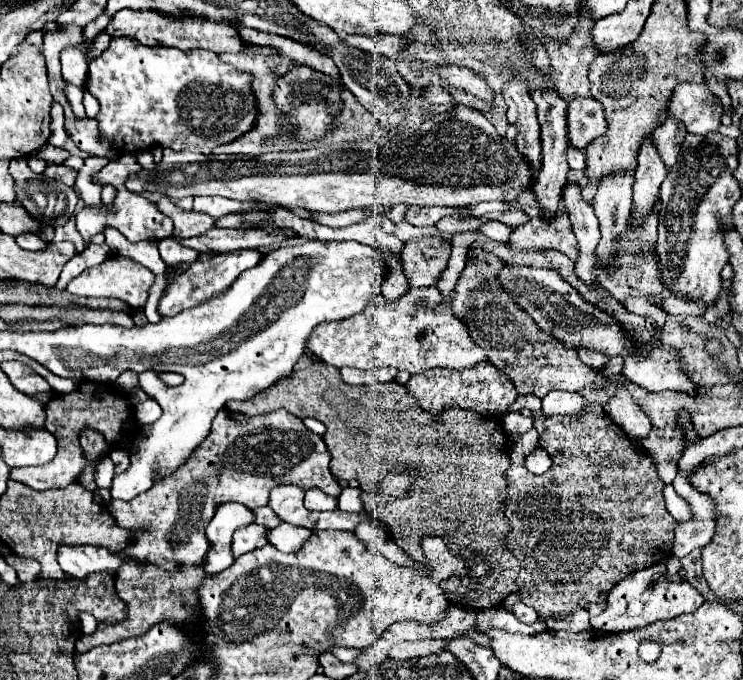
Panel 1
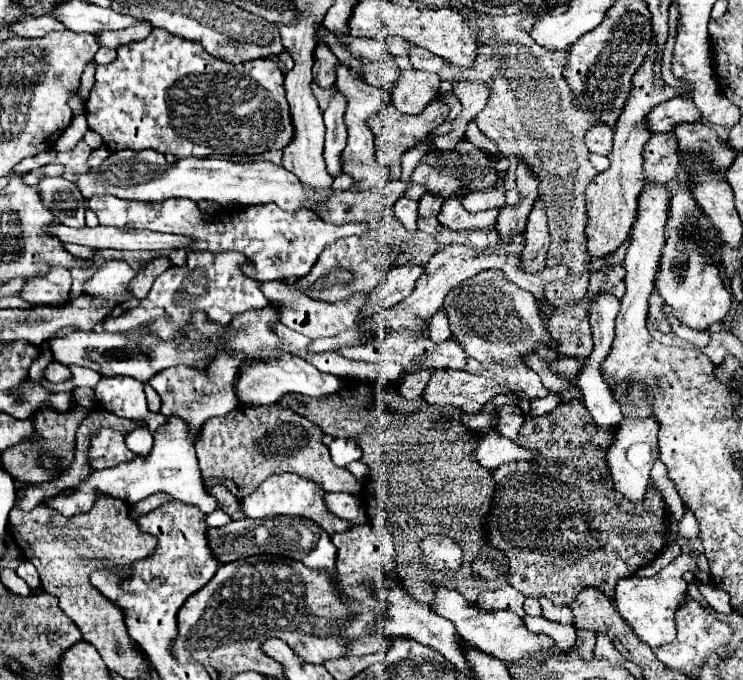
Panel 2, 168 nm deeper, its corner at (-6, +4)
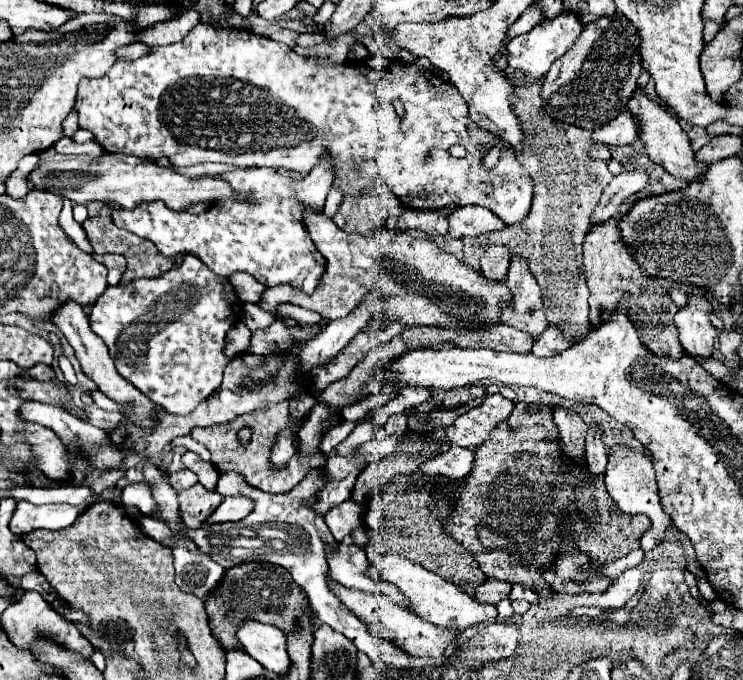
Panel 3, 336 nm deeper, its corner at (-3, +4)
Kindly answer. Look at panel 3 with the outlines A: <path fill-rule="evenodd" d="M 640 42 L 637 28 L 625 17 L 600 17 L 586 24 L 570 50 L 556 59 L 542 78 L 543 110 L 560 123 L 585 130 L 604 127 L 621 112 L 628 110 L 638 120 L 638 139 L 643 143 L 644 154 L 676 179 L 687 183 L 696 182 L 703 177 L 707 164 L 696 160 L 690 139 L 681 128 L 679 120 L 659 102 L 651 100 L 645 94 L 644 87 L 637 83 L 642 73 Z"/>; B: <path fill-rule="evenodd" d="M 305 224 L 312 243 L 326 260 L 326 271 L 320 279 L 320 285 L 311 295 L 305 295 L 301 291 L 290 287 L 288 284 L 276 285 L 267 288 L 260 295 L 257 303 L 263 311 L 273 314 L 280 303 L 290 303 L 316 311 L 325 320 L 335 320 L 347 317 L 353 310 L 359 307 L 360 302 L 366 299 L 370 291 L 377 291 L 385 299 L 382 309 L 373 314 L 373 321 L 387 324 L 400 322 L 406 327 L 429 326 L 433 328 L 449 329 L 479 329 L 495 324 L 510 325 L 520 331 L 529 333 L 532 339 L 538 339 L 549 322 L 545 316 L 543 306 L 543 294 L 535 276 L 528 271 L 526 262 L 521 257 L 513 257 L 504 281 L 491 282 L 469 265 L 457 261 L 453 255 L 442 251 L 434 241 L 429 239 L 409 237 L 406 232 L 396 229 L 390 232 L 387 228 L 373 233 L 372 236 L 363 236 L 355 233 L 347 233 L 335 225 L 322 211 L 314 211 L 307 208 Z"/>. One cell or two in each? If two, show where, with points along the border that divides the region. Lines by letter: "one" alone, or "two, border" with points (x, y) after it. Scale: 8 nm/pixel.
A: two, border (637, 83), (633, 93), (626, 101), (626, 109)
B: two, border (504, 281), (509, 291), (509, 298), (499, 305), (498, 323)

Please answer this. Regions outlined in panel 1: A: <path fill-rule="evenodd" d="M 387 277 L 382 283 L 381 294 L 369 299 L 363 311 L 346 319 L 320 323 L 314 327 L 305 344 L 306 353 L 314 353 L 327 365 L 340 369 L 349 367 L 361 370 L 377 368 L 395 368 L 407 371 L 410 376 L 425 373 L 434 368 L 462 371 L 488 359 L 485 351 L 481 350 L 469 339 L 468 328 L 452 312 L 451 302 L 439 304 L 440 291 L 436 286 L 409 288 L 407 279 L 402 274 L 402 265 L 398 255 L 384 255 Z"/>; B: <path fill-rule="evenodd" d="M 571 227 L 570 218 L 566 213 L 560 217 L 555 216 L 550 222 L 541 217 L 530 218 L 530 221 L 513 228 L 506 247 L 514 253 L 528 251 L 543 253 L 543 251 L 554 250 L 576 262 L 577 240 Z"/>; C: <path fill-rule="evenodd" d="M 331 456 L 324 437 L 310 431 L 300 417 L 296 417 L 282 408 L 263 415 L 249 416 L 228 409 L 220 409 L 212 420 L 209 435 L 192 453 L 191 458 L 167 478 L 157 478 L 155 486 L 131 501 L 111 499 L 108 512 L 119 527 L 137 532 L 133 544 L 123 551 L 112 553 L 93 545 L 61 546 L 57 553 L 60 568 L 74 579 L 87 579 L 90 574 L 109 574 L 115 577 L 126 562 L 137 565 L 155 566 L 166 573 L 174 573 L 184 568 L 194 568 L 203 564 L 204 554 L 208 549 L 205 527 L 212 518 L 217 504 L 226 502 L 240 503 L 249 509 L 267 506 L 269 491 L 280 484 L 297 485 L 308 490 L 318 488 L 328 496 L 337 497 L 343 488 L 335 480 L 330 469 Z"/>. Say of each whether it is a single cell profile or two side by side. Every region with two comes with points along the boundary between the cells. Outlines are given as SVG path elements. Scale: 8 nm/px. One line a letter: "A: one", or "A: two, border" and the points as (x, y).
A: two, border (409, 288), (406, 292), (394, 298), (387, 298), (381, 294)
B: one
C: one

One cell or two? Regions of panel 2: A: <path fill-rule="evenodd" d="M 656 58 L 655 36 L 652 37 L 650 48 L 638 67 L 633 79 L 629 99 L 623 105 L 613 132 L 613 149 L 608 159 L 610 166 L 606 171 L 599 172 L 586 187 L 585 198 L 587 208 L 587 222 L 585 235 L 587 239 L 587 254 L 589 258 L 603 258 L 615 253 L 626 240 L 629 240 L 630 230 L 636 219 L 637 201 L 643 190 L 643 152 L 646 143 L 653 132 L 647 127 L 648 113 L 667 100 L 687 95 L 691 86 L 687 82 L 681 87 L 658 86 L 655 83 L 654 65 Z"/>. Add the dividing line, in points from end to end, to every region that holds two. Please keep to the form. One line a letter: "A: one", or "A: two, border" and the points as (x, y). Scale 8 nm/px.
A: one

